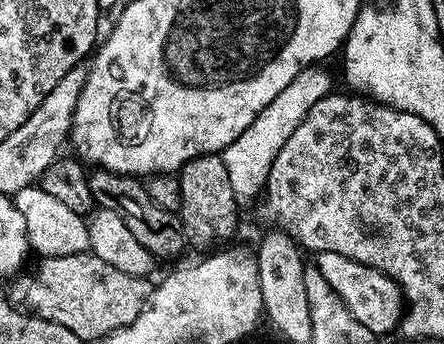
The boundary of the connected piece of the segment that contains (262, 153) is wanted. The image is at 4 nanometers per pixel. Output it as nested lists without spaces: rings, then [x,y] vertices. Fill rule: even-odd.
[[[310,67],[295,75],[295,79],[291,79],[291,83],[287,83],[287,87],[283,87],[283,91],[279,91],[279,95],[275,95],[275,99],[271,99],[267,107],[263,107],[251,127],[247,127],[247,131],[243,131],[243,135],[239,135],[239,139],[235,139],[235,143],[231,143],[220,154],[231,179],[231,191],[235,191],[238,202],[256,202],[262,196],[264,187],[269,182],[275,155],[279,155],[283,143],[291,139],[295,127],[303,123],[307,111],[311,111],[311,107],[315,107],[315,103],[319,103],[319,99],[323,99],[334,88],[328,71],[321,68],[325,67]]]

